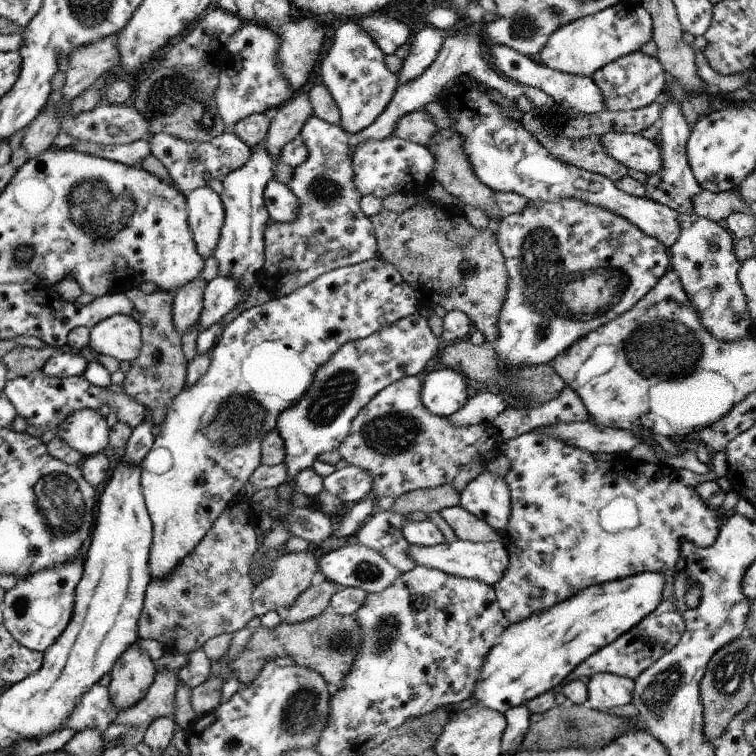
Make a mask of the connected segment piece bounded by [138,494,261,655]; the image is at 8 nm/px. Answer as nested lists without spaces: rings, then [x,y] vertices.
[[[237,495],[232,499],[232,504],[228,505],[228,508],[224,510],[220,517],[214,522],[213,528],[206,533],[206,536],[202,538],[200,544],[197,545],[197,548],[192,550],[176,568],[174,568],[174,572],[170,574],[170,578],[162,578],[162,580],[152,580],[148,586],[148,592],[145,593],[145,608],[142,610],[140,621],[138,622],[138,636],[140,639],[152,639],[165,644],[166,646],[170,646],[174,649],[172,652],[178,654],[190,654],[190,652],[194,652],[194,650],[198,650],[198,648],[202,648],[204,643],[210,638],[214,638],[214,636],[220,636],[220,634],[232,634],[232,632],[239,631],[243,629],[252,618],[255,617],[254,610],[252,610],[252,594],[255,585],[252,580],[250,580],[250,565],[252,556],[257,551],[258,545],[258,534],[256,534],[257,528],[256,523],[259,521],[261,511],[257,508],[255,504],[255,508],[252,508],[252,504],[254,502],[251,501],[250,498],[245,497],[243,495]]]

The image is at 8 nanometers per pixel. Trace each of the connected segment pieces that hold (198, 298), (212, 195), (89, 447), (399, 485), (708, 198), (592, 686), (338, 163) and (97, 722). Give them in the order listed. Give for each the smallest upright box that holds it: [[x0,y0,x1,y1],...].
[[173,276,206,335],[188,187,225,260],[40,408,110,457],[338,375,503,499],[692,189,751,223],[584,673,634,712],[261,115,378,298],[64,683,118,736]]

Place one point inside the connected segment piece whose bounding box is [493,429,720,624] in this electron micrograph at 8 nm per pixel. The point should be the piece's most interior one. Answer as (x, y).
(576, 522)

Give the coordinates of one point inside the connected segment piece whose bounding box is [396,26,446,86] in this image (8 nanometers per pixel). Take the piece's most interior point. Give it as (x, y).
(425, 46)

